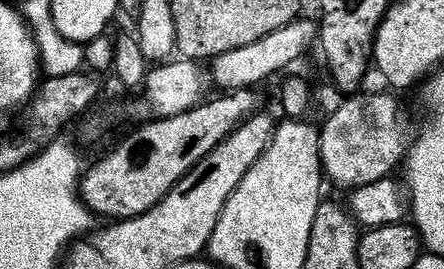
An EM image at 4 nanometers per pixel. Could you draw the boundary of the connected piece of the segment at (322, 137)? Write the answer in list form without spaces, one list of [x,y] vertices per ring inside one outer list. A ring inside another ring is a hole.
[[[354,92],[346,98],[326,118],[326,123],[321,123],[318,136],[318,150],[322,153],[322,172],[327,179],[330,178],[338,186],[353,188],[360,184],[375,182],[387,177],[390,170],[399,165],[406,157],[408,149],[408,134],[406,126],[402,123],[402,110],[398,102],[390,94],[362,94]]]

